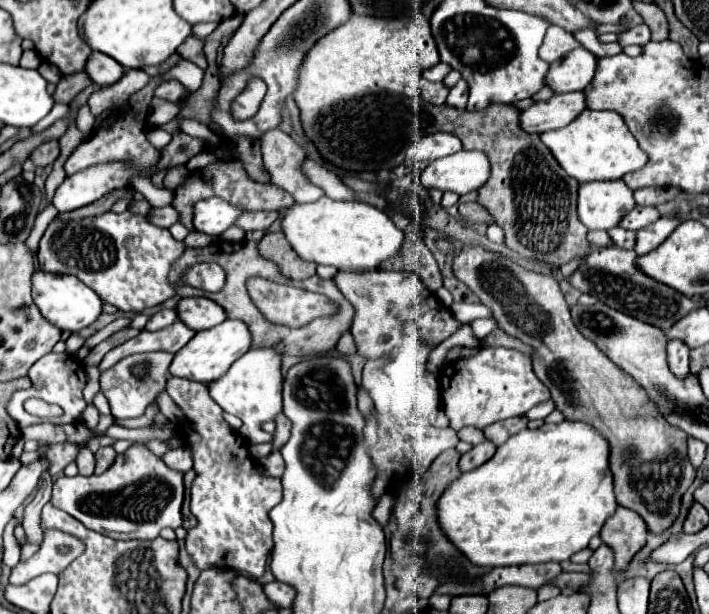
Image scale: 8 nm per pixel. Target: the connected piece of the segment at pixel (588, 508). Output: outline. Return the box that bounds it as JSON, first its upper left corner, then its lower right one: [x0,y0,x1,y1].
[436,420,616,568]

